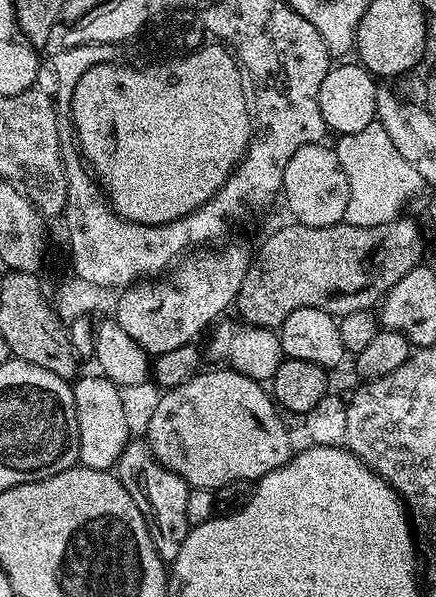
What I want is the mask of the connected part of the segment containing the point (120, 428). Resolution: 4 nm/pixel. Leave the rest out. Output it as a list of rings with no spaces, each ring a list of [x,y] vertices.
[[[98,375],[84,376],[74,386],[77,403],[77,423],[79,424],[79,459],[82,468],[97,471],[115,471],[123,458],[127,456],[133,443],[133,429],[127,418],[127,409],[123,406],[124,394],[118,393],[114,387]]]

